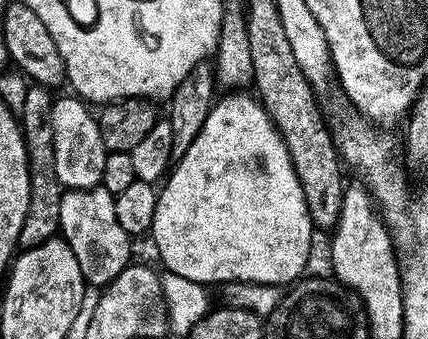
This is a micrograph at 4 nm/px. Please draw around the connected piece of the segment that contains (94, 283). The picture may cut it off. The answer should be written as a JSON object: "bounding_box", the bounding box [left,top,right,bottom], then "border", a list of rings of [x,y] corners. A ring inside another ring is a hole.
{"bounding_box":[60,187,134,290],"border":[[[104,187],[93,188],[87,192],[72,192],[69,190],[63,191],[62,201],[60,202],[60,236],[61,239],[66,241],[68,246],[72,246],[72,254],[76,254],[76,262],[80,262],[80,270],[84,274],[87,285],[91,289],[98,288],[97,290],[105,290],[110,287],[110,283],[116,278],[120,278],[120,274],[124,274],[124,270],[131,267],[132,260],[130,255],[133,254],[134,248],[132,245],[132,237],[124,230],[124,226],[120,226],[120,218],[116,218],[116,197],[110,193],[110,191]]]}

